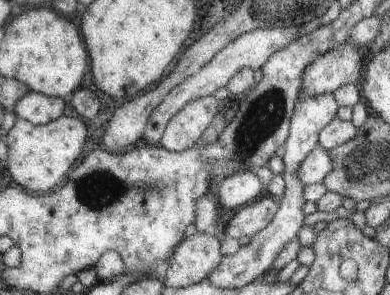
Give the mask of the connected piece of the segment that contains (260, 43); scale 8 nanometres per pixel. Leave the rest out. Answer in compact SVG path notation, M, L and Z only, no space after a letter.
M297 26L288 28L261 28L240 35L235 41L225 46L199 73L185 78L184 81L175 87L164 101L152 111L151 119L149 119L147 129L145 129L141 141L152 146L159 145L163 140L165 131L167 131L168 123L175 117L178 111L183 110L189 102L205 96L213 96L217 90L226 87L235 73L240 69L253 68L255 71L263 67L264 63L267 62L277 50L295 41L297 28Z

